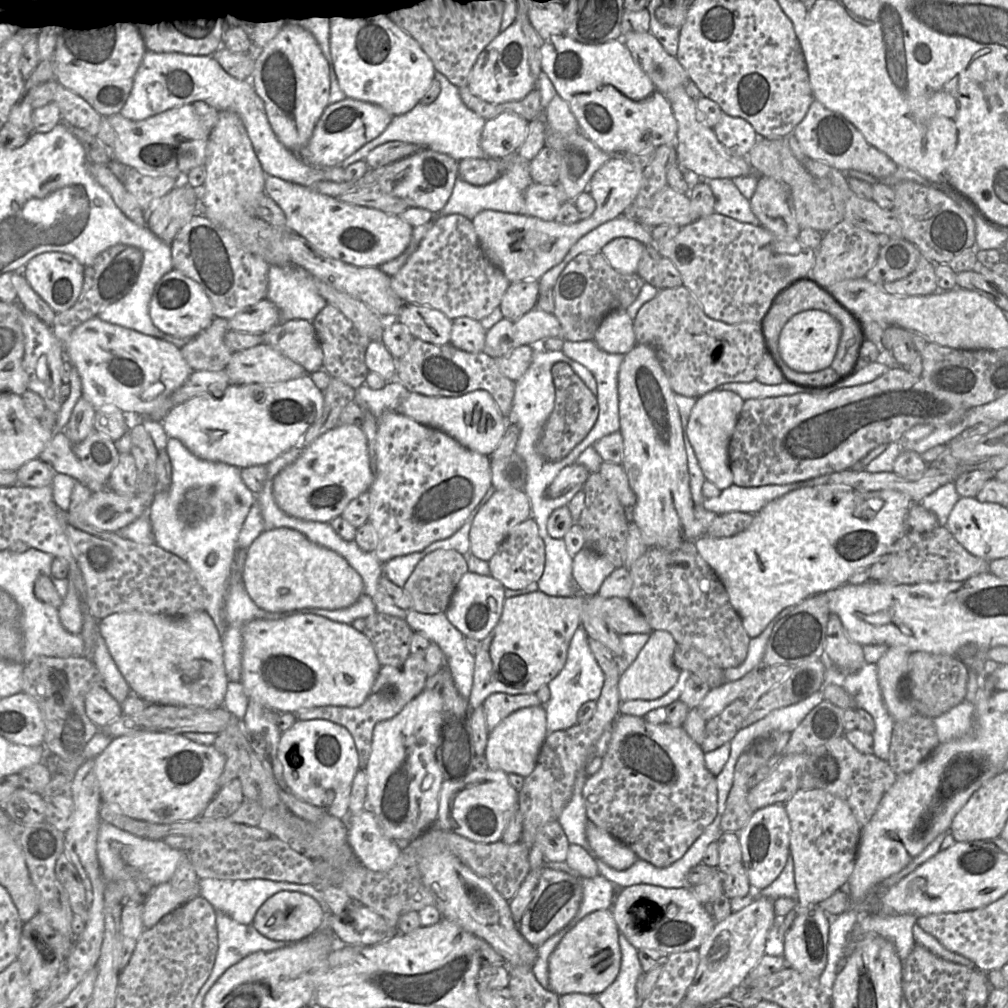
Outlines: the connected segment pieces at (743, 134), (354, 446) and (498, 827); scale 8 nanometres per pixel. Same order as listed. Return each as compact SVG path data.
M725 113L714 127L714 131L721 144L737 156L748 156L759 139L749 122Z
M338 424L305 447L301 455L274 478L273 497L287 515L329 523L374 481L369 446L362 427Z
M473 770L458 781L444 780L438 798L438 816L435 826L445 832L452 832L471 841L494 843L501 839L505 828L518 809L518 791L508 781L507 773L502 770Z

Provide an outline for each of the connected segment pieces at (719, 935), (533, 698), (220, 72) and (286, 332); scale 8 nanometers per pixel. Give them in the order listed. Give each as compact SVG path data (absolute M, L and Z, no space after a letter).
M758 896L748 906L715 923L711 933L697 949L699 964L683 1001L697 1006L711 1003L729 995L746 979L750 970L765 955L766 941L775 924L774 901Z
M496 692L489 695L483 703L488 732L518 709L537 705L541 705L541 701L536 693L516 695Z
M147 51L135 74L131 93L120 114L133 121L142 121L199 100L219 112L229 110L240 117L265 175L272 175L303 186L312 186L325 180L324 168L305 163L279 141L269 124L264 103L250 81L239 80L229 75L213 56Z
M289 320L262 334L263 343L301 365L306 373L323 370L323 351L312 322Z

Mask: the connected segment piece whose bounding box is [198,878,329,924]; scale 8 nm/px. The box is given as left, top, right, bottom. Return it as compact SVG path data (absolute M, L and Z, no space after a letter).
M200 878L198 880L199 896L206 899L215 909L229 915L240 924L251 924L257 910L271 896L281 891L301 892L315 899L325 914L329 913L329 906L320 888L309 884L295 884L277 882L266 879L249 880L219 880L214 878Z

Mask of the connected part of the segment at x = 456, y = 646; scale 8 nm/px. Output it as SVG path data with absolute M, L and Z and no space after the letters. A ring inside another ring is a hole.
M408 610L405 620L414 632L423 634L440 647L444 654L444 667L451 672L459 693L469 699L475 656L466 648L466 637L448 620L445 613L423 614Z

